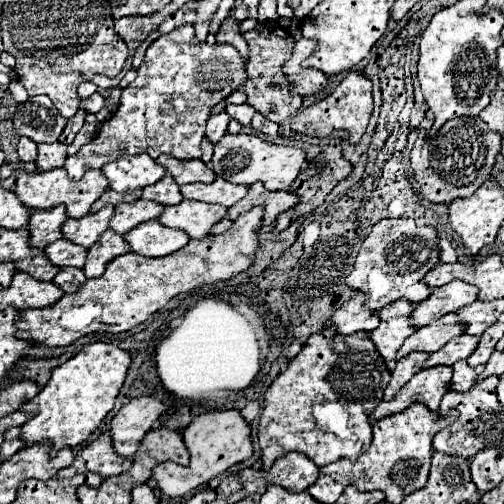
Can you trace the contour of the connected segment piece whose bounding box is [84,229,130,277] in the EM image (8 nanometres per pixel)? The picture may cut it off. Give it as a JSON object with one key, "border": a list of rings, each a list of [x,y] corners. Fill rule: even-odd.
{"border":[[[108,229],[108,233],[104,233],[104,237],[100,237],[100,241],[88,249],[88,259],[84,265],[86,277],[100,277],[112,259],[128,251],[130,251],[130,245],[124,241],[124,237]]]}

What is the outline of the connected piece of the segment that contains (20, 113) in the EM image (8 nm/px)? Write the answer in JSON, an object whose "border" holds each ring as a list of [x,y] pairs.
{"border":[[[46,95],[20,103],[12,117],[12,123],[18,135],[24,135],[34,143],[54,143],[66,127],[66,119],[58,113]]]}

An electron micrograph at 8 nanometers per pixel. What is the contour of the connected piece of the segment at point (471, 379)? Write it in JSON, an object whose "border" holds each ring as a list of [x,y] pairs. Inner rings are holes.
{"border":[[[464,359],[456,361],[452,369],[454,369],[454,375],[450,381],[450,389],[454,391],[468,391],[476,383],[476,377],[480,373],[480,369],[472,369]]]}

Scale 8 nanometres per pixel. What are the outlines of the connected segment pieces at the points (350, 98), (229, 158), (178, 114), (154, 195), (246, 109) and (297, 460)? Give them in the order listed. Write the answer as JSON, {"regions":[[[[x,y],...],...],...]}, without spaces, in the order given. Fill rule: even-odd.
{"regions":[[[[348,71],[348,75],[338,83],[338,87],[322,101],[300,109],[292,119],[292,129],[302,135],[326,137],[336,129],[346,129],[350,133],[350,141],[358,143],[366,131],[368,119],[372,115],[372,83],[358,71]]],[[[226,133],[216,145],[214,145],[214,157],[210,161],[210,167],[214,173],[226,181],[252,185],[256,181],[262,181],[266,189],[280,191],[290,189],[290,185],[296,181],[296,177],[302,171],[302,163],[306,161],[306,151],[300,147],[286,147],[286,145],[274,145],[258,135],[246,135]]],[[[192,25],[160,35],[146,49],[138,77],[122,89],[116,113],[102,123],[98,135],[88,145],[66,157],[64,169],[68,177],[78,181],[88,169],[102,169],[122,155],[148,153],[156,159],[168,153],[176,159],[200,159],[200,141],[210,109],[236,91],[244,77],[244,61],[232,45],[198,43]]],[[[166,175],[164,179],[160,179],[160,183],[148,185],[142,189],[142,199],[152,199],[152,201],[160,201],[164,205],[178,205],[182,203],[182,193],[178,183],[174,181],[172,175]]],[[[242,103],[242,105],[228,105],[226,107],[226,113],[236,119],[238,123],[242,125],[248,125],[252,121],[252,115],[256,113],[256,109],[252,109],[248,103]]],[[[292,451],[280,457],[278,461],[280,461],[280,483],[288,491],[304,491],[318,477],[318,467],[304,453]]]]}

